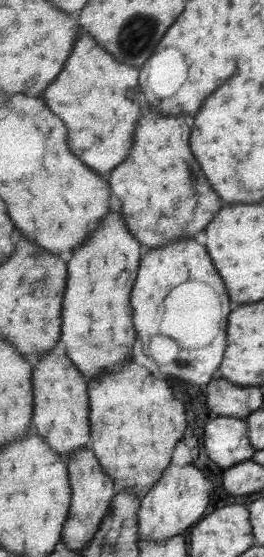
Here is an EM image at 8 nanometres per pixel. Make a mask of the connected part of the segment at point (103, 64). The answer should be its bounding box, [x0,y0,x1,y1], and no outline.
[45,31,141,173]

